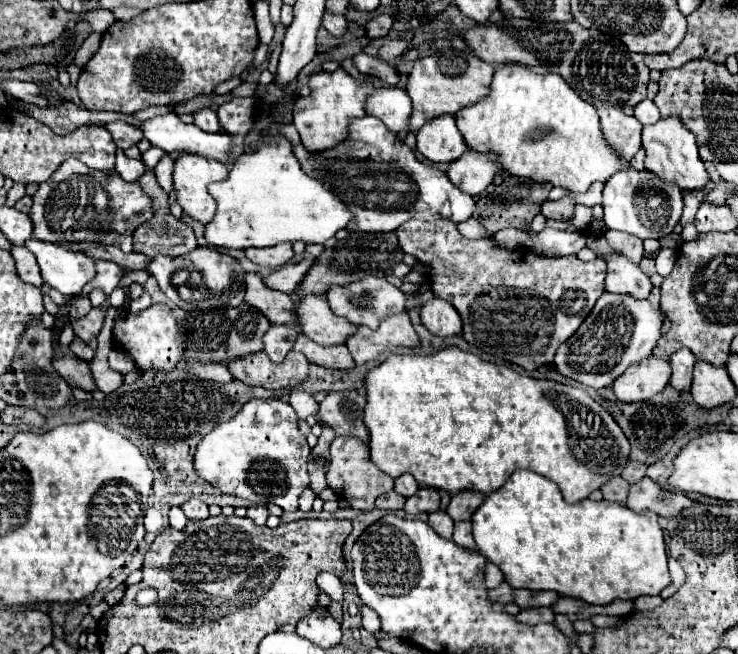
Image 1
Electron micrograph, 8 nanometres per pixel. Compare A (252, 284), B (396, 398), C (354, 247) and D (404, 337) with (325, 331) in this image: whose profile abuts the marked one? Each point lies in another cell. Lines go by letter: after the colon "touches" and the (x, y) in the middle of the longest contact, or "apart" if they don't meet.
A: touches (293, 313)
B: apart
C: touches (308, 294)
D: touches (350, 334)

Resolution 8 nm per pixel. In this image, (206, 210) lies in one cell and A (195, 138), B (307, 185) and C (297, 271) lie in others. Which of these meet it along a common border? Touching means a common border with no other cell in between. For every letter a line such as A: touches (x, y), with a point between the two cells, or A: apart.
A: touches (205, 157)
B: touches (212, 195)
C: apart

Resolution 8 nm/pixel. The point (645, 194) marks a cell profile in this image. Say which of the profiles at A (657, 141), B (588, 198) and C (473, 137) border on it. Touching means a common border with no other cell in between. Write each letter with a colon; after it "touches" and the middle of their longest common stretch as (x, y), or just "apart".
A: touches (664, 180)
B: touches (602, 192)
C: touches (616, 172)

